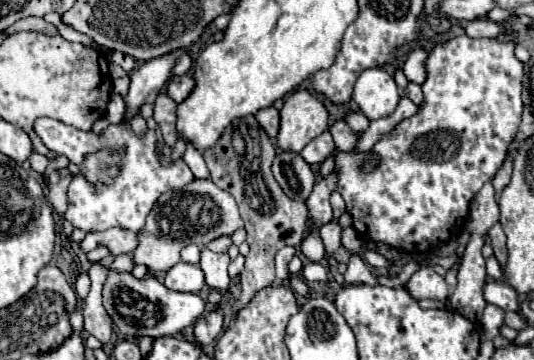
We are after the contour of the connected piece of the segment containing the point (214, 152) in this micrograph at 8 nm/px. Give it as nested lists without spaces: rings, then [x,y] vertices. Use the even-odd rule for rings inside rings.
[[[253,115],[233,119],[231,125],[221,133],[217,145],[205,149],[205,161],[211,171],[211,181],[235,197],[239,205],[239,213],[245,221],[247,243],[251,247],[249,255],[245,257],[247,259],[245,267],[239,275],[241,295],[233,303],[233,315],[237,315],[245,305],[249,305],[249,301],[255,297],[257,291],[273,285],[275,253],[285,245],[299,247],[301,241],[305,239],[305,231],[309,229],[307,205],[303,201],[293,201],[285,197],[281,185],[277,185],[277,181],[273,179],[271,173],[273,157],[275,157],[275,147]]]

